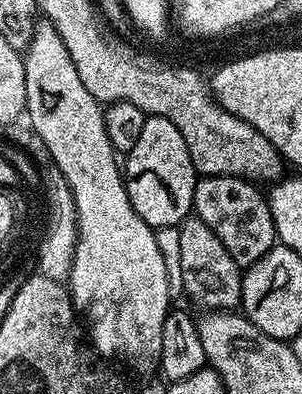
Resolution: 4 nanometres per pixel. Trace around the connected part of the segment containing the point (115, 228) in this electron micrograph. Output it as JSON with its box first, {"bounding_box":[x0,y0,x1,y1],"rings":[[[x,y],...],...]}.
{"bounding_box":[23,20,170,373],"rings":[[[37,20],[34,35],[24,50],[23,58],[26,71],[26,117],[29,117],[35,131],[33,134],[44,143],[47,156],[52,156],[60,172],[57,174],[68,185],[76,208],[76,250],[66,282],[73,306],[86,322],[90,344],[101,358],[113,357],[116,361],[125,361],[130,368],[140,373],[148,373],[159,366],[162,323],[170,312],[168,272],[156,242],[156,230],[141,219],[138,211],[134,211],[128,188],[124,186],[124,174],[116,148],[106,135],[101,104],[83,86],[77,67],[52,23]]]}

